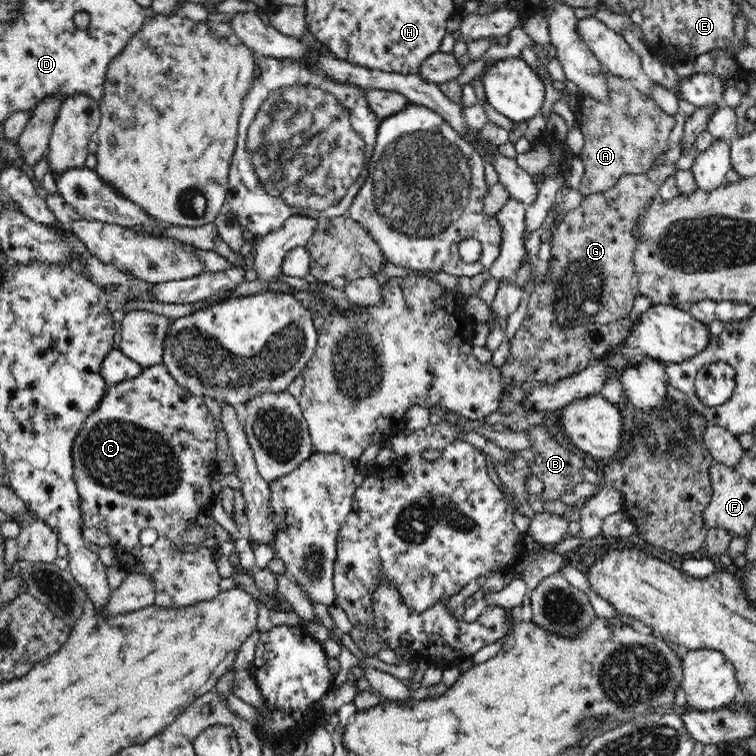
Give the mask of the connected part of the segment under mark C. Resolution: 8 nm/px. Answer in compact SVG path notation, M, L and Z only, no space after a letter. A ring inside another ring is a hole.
M160 363L148 368L145 368L138 376L126 379L124 382L107 387L102 394L102 400L98 402L98 406L92 410L90 416L86 416L86 420L82 422L82 428L75 434L72 440L72 468L74 471L74 482L78 489L78 502L80 503L80 517L84 527L98 528L103 533L108 534L112 541L112 547L116 551L118 558L118 566L126 568L128 571L145 572L149 574L156 585L155 603L165 609L181 609L187 606L197 605L199 602L211 601L221 593L219 581L222 579L218 572L218 565L208 548L200 548L199 546L186 545L186 551L180 552L182 542L180 536L184 532L188 532L192 526L196 526L196 516L200 512L208 512L210 509L211 499L215 497L210 487L210 482L218 470L216 463L217 442L216 428L214 427L214 417L210 415L208 406L202 397L196 397L184 387L180 386L174 377L170 375L166 365ZM146 528L151 528L156 531L157 538L151 546L144 546L140 543L140 533Z

